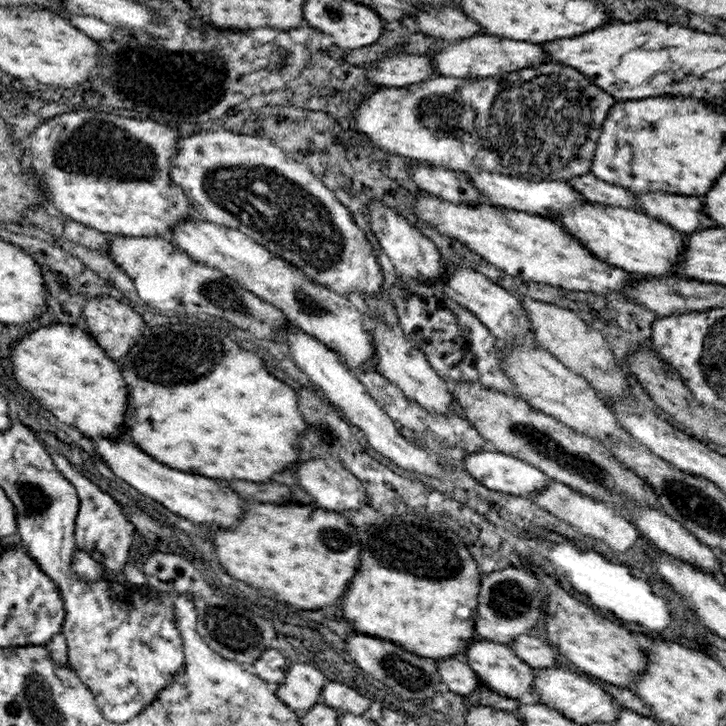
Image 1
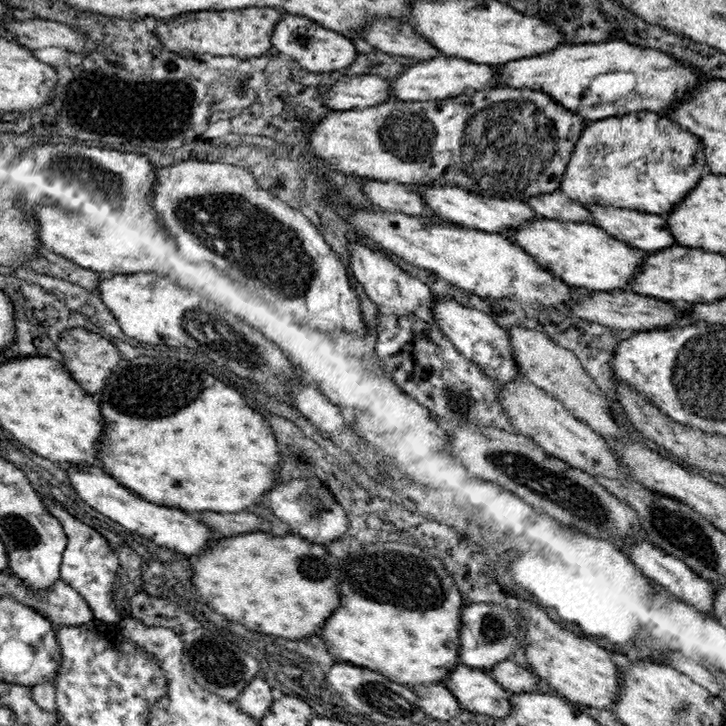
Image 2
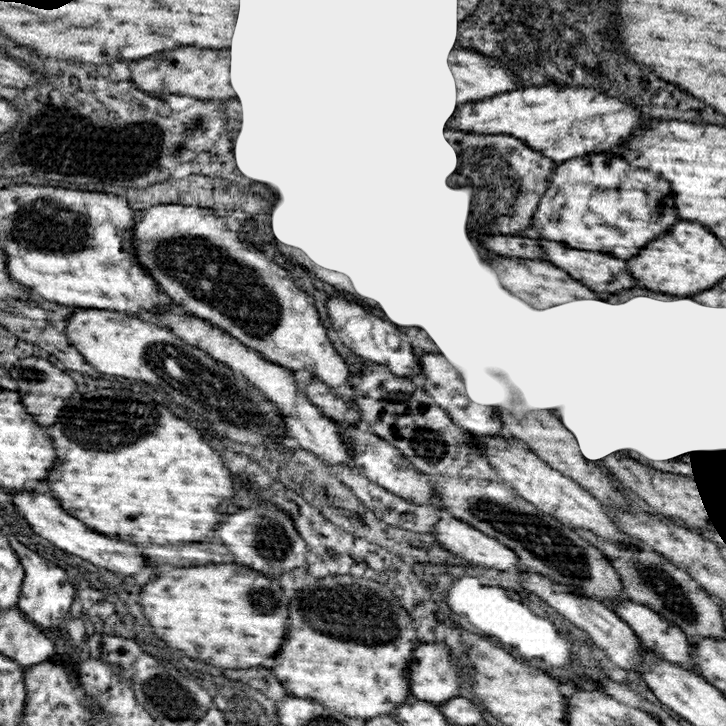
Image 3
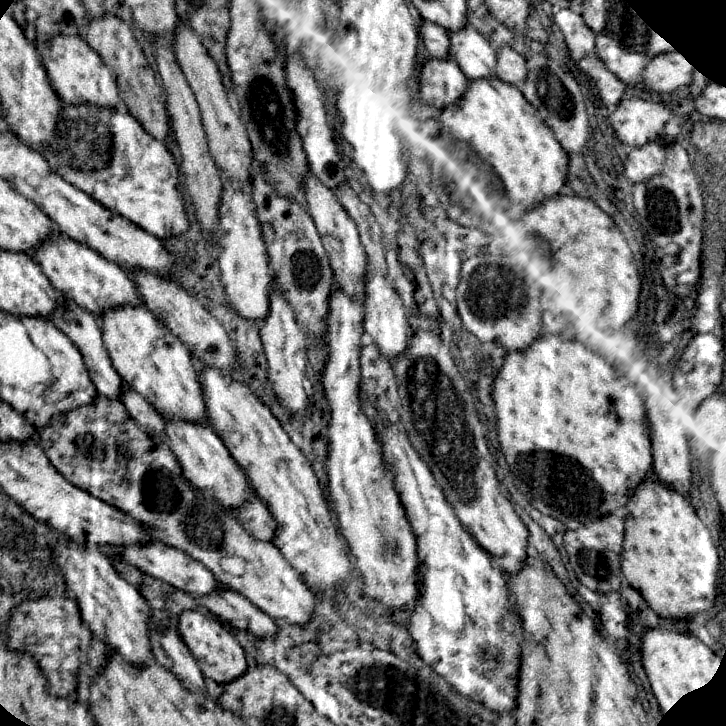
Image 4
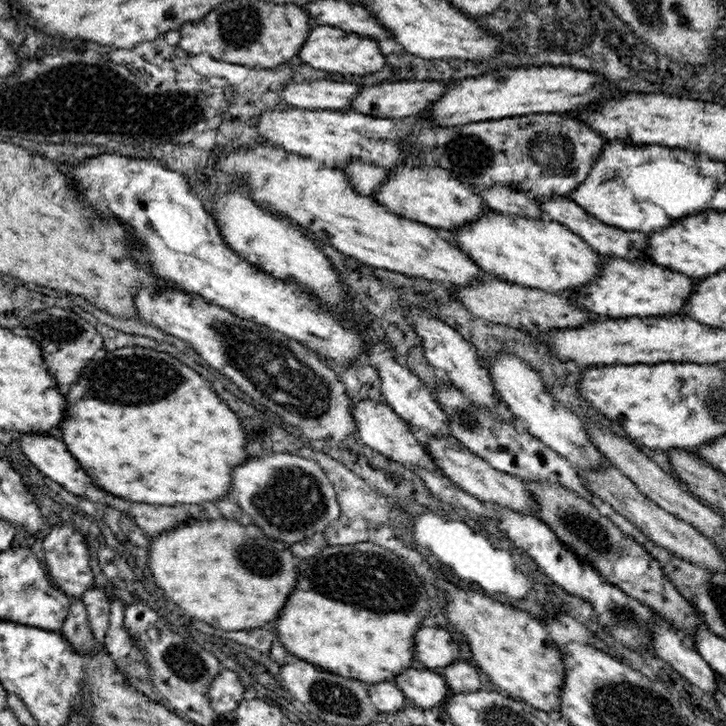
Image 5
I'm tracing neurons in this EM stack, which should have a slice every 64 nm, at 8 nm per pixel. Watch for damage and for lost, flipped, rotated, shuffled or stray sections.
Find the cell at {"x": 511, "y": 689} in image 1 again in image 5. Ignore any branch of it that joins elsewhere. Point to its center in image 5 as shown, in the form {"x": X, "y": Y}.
{"x": 423, "y": 689}

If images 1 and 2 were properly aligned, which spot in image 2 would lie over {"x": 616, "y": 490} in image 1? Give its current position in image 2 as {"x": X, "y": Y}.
{"x": 591, "y": 511}

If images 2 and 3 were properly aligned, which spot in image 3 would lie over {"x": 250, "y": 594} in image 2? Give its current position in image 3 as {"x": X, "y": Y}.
{"x": 207, "y": 629}

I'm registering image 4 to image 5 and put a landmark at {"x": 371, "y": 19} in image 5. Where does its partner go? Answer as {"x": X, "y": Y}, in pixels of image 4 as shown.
{"x": 165, "y": 656}

